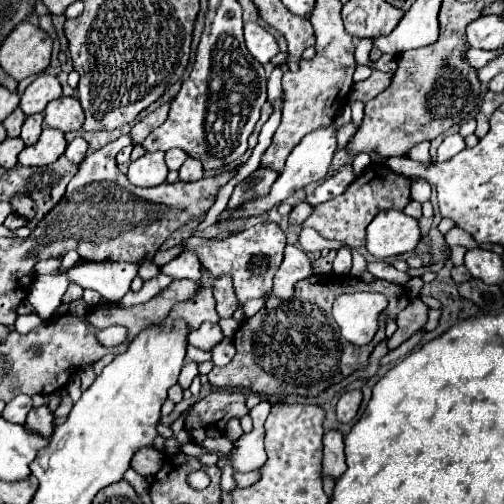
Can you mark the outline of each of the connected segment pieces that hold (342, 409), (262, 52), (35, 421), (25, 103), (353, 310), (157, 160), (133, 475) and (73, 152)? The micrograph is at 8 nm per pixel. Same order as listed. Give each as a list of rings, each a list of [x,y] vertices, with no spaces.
[[[348,390],[340,396],[338,404],[336,404],[336,416],[340,422],[350,422],[358,408],[360,408],[360,402],[362,402],[362,392],[360,390]]]
[[[244,24],[244,38],[246,48],[260,64],[270,62],[280,52],[276,38],[270,32],[266,32],[260,24]]]
[[[48,406],[32,408],[26,418],[26,424],[34,426],[34,430],[38,430],[40,434],[52,434],[54,432],[52,422],[54,422],[54,412]]]
[[[40,74],[24,90],[22,100],[20,100],[20,108],[24,110],[26,116],[30,116],[36,112],[42,112],[48,106],[48,102],[52,102],[60,96],[62,96],[62,86],[60,86],[58,78],[50,76],[50,74]]]
[[[356,292],[342,294],[334,302],[334,320],[340,326],[342,336],[348,342],[364,346],[372,340],[378,330],[378,316],[388,306],[388,300],[382,294],[374,292]]]
[[[146,152],[142,158],[130,164],[126,176],[134,186],[142,186],[142,188],[164,184],[168,176],[164,152]]]
[[[127,470],[124,474],[124,479],[132,484],[134,490],[139,495],[148,494],[150,485],[147,483],[145,477],[139,475],[137,472]]]
[[[74,138],[74,140],[68,144],[64,156],[66,156],[70,162],[80,164],[80,162],[86,158],[86,152],[88,152],[88,144],[86,144],[86,140],[84,140],[84,138]]]

